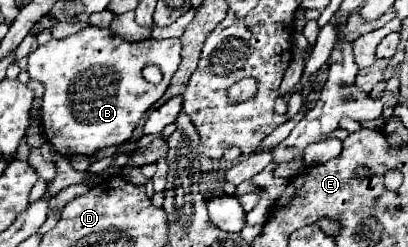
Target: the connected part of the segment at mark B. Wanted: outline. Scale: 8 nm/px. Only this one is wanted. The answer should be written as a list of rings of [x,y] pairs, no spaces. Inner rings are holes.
[[[88,26],[60,40],[52,38],[48,44],[38,46],[28,54],[26,72],[44,86],[40,112],[46,140],[62,156],[92,156],[102,148],[120,146],[130,140],[144,112],[162,98],[178,64],[180,38],[126,42],[108,28],[96,26]],[[146,64],[156,64],[162,70],[164,80],[160,84],[146,82],[142,76]]]

